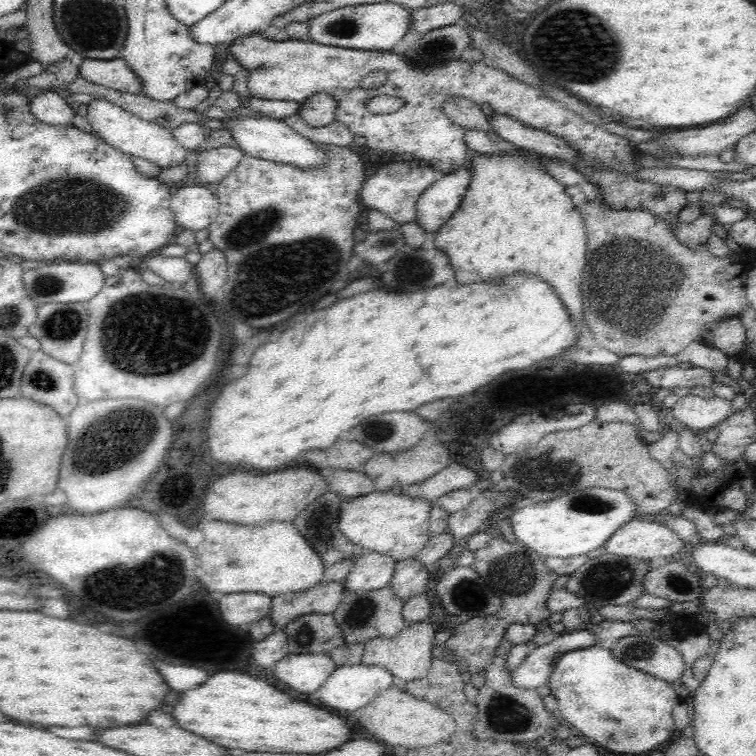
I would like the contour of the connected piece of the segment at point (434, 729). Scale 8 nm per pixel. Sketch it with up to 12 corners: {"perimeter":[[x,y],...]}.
{"perimeter":[[393,685],[348,724],[392,748],[450,738],[453,718]]}

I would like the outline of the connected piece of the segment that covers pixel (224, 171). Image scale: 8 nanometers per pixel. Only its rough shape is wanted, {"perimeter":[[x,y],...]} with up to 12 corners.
{"perimeter":[[238,146],[203,150],[197,182],[219,183],[240,164]]}

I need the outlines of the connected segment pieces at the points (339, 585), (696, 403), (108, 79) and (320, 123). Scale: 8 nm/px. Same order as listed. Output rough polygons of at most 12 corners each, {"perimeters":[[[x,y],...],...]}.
{"perimeters":[[[344,582],[272,597],[274,630],[304,614],[333,614]],[[690,393],[670,411],[680,426],[698,432],[724,422],[731,402]],[[121,56],[85,59],[79,76],[125,93],[140,94],[140,78]],[[322,90],[300,103],[297,114],[309,126],[335,121],[336,99]]]}

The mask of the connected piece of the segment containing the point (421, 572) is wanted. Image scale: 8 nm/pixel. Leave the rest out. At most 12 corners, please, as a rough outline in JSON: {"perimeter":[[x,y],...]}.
{"perimeter":[[415,557],[395,564],[389,587],[406,602],[431,575]]}

